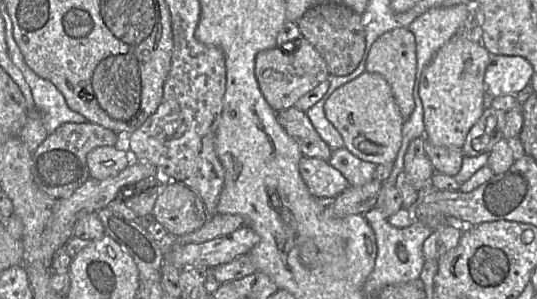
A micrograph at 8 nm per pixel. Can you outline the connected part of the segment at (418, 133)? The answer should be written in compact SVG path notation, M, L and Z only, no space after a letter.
M418 82L414 83L413 98L415 108L411 115L403 123L401 146L394 161L392 172L388 179L384 182L387 185L396 186L397 177L404 170L404 158L410 142L416 138L425 137L423 106L418 93Z

